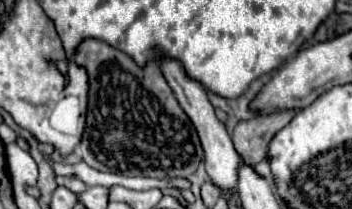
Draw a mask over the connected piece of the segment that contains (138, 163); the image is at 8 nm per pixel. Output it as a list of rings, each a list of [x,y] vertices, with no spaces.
[[[85,39],[75,63],[89,75],[87,125],[77,147],[87,165],[117,175],[157,179],[189,177],[197,171],[203,161],[199,137],[153,61],[141,69],[123,51],[97,39]]]

